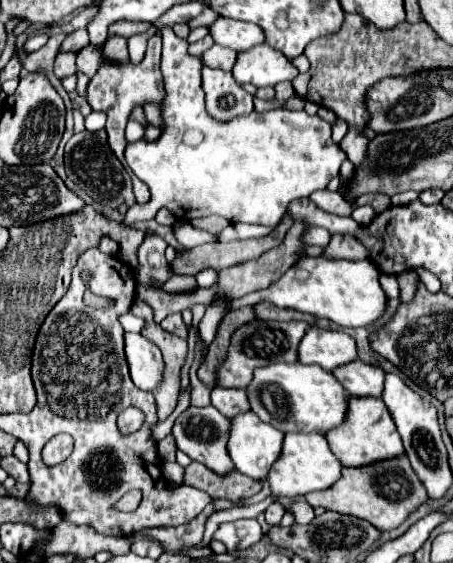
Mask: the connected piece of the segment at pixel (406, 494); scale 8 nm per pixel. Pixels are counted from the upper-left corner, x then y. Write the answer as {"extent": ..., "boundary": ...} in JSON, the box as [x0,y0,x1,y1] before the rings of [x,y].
{"extent":[305,457,427,531],"boundary":[[[407,457],[391,459],[389,463],[375,463],[373,467],[347,469],[343,467],[343,477],[329,491],[319,491],[305,497],[309,505],[325,507],[337,513],[361,517],[375,525],[379,531],[397,529],[421,503],[427,501],[427,491],[417,479]]]}

